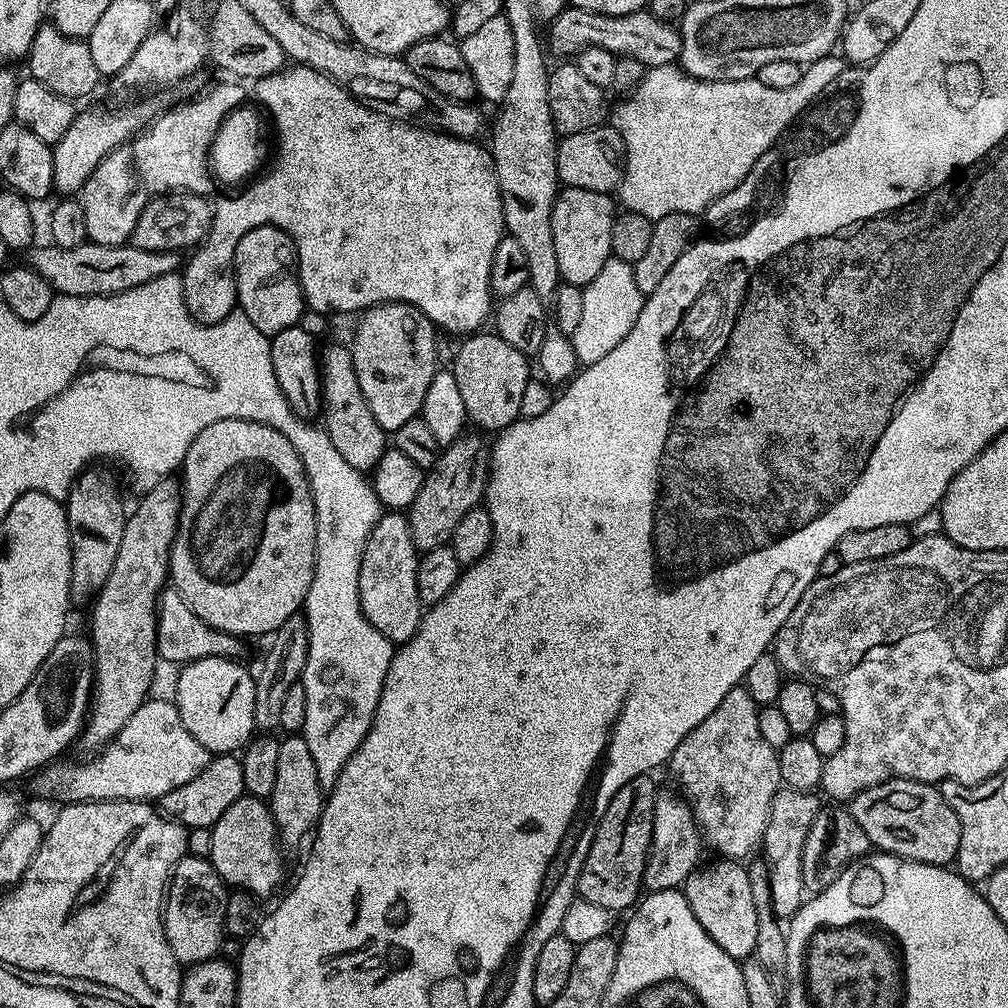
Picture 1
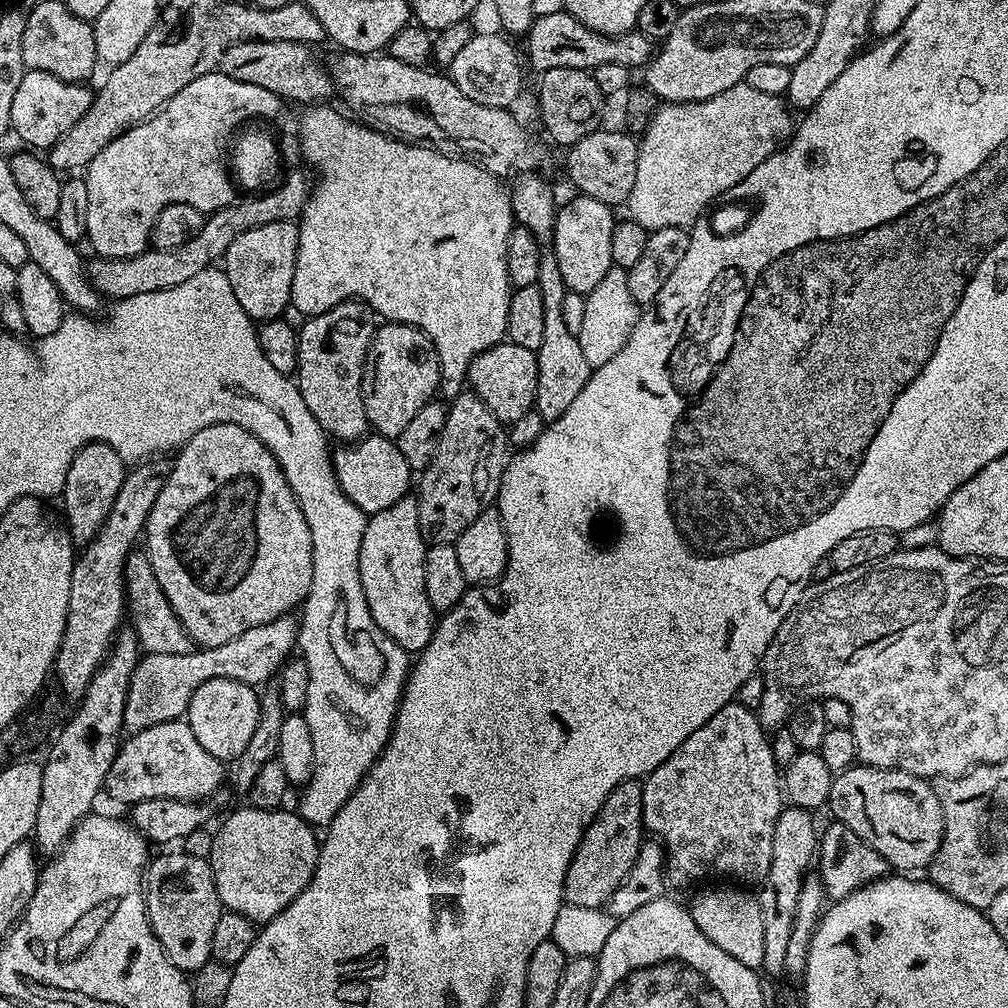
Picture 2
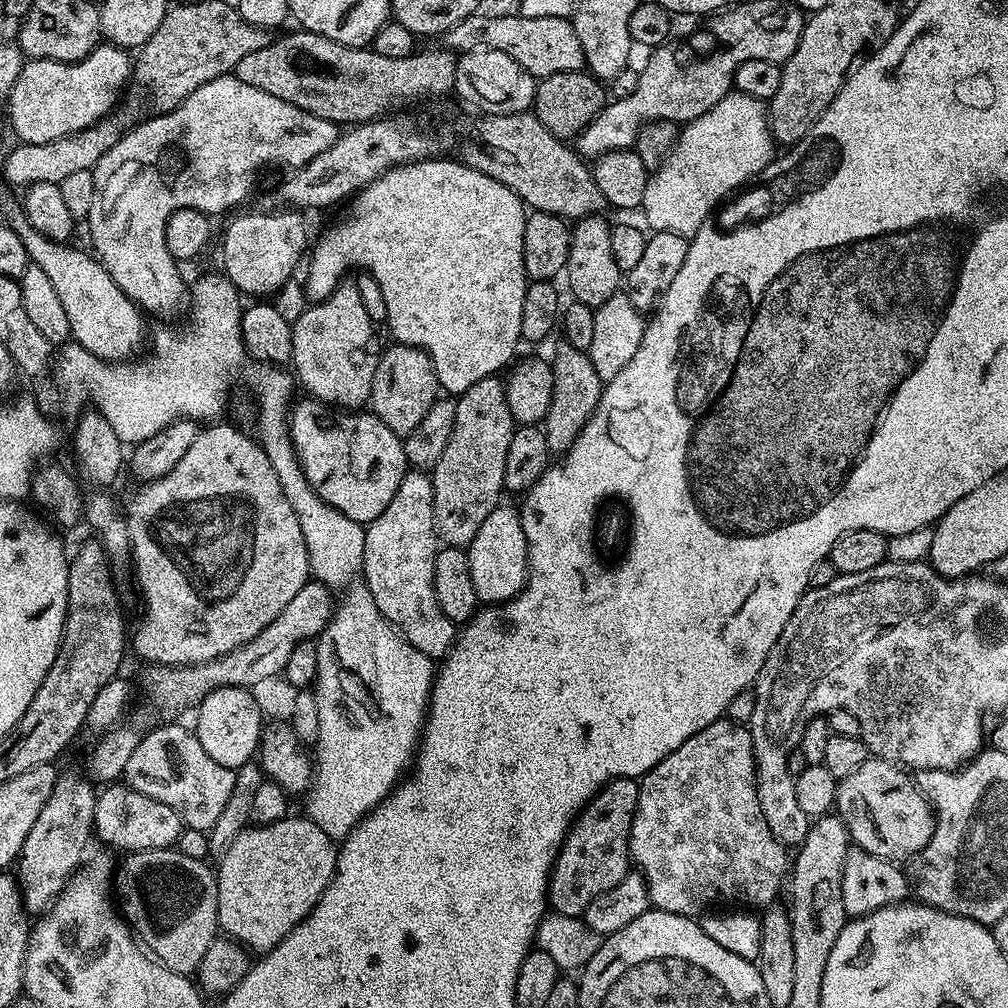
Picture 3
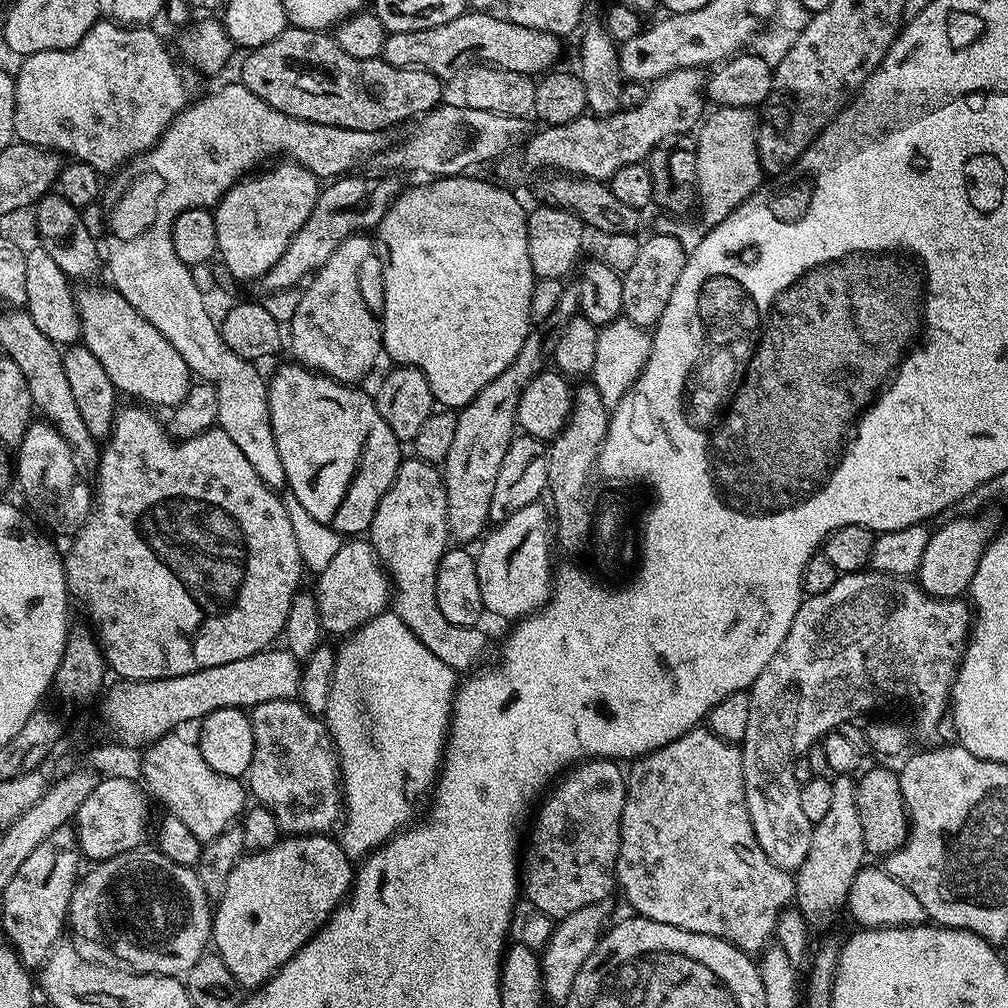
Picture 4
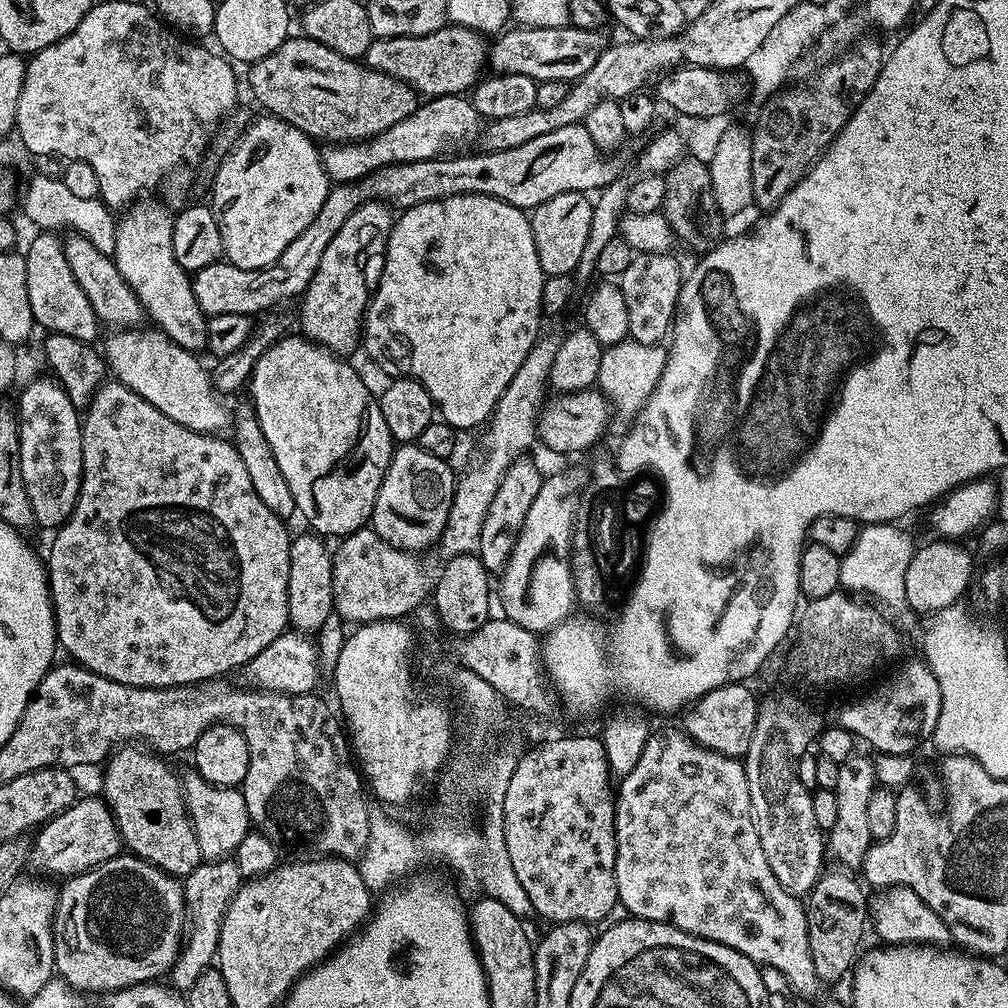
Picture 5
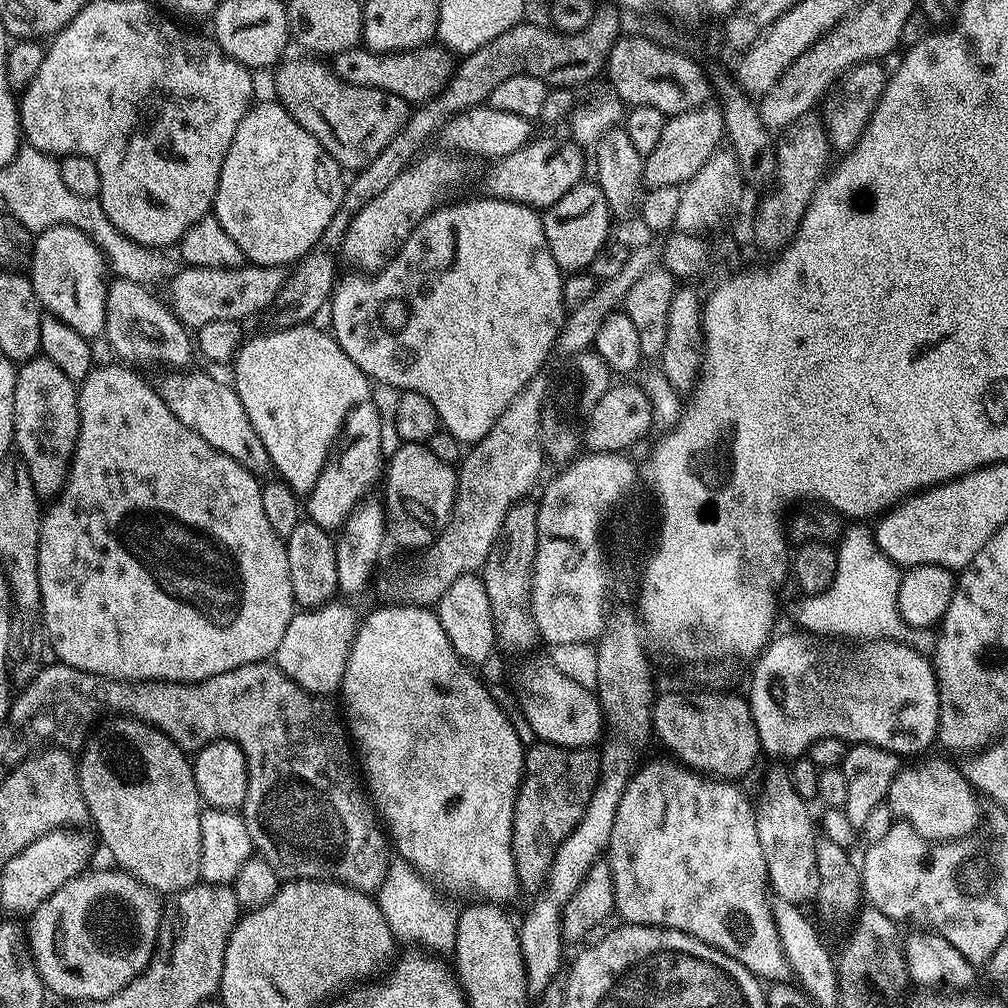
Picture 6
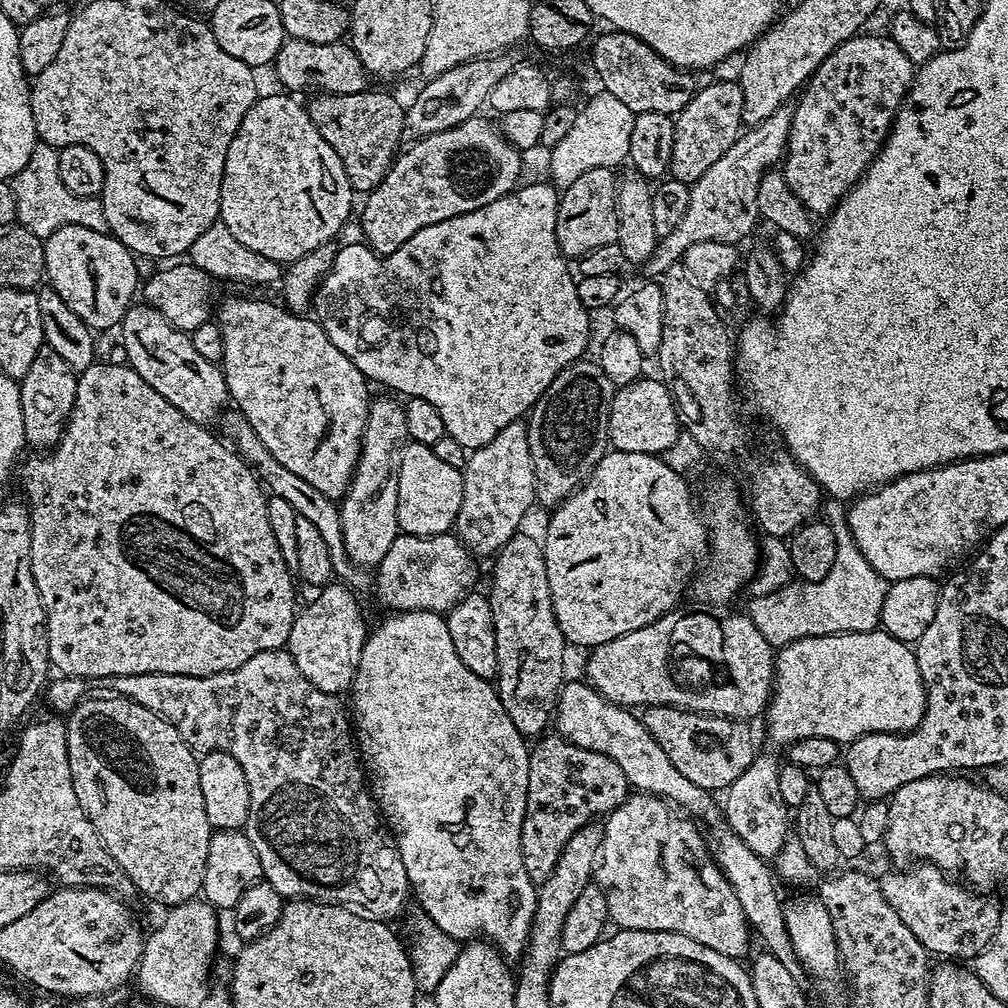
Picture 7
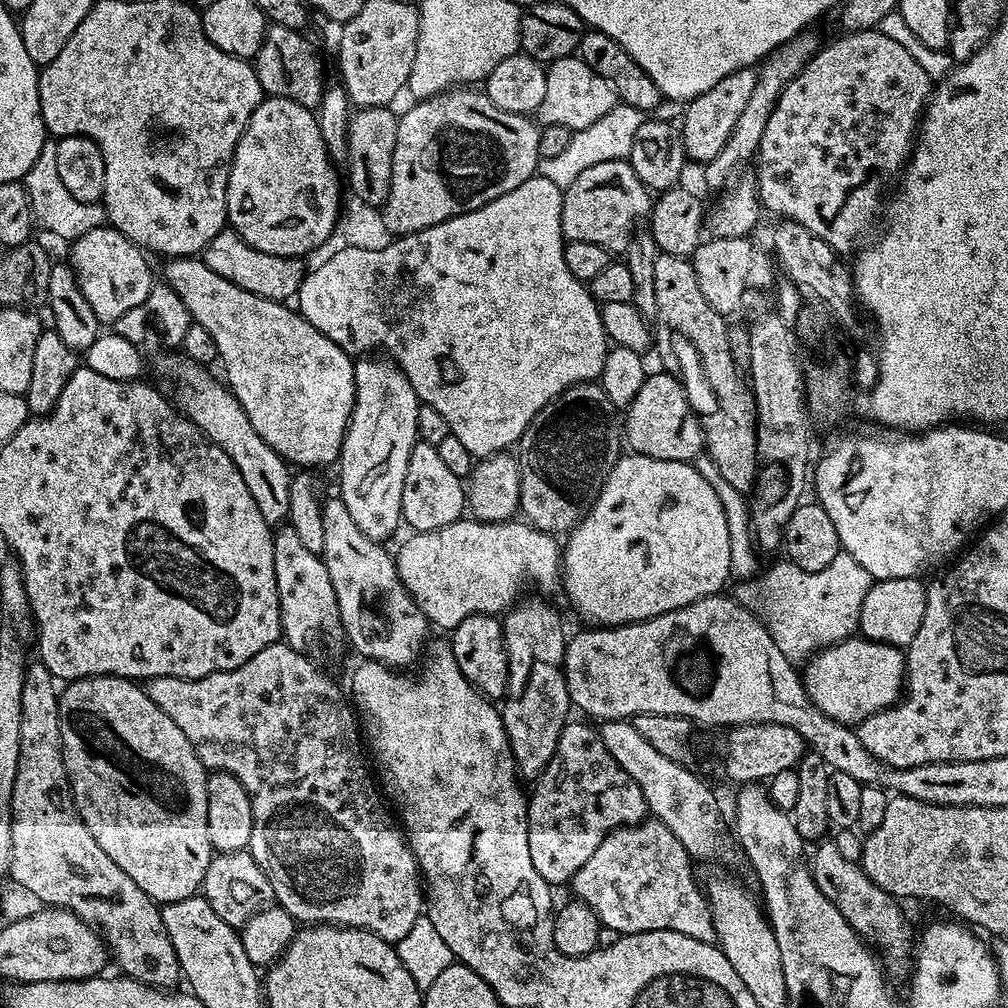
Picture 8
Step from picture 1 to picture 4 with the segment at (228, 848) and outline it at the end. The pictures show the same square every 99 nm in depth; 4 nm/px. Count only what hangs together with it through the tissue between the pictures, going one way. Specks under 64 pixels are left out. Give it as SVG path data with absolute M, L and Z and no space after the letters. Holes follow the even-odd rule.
M317 834L315 836L285 835L277 840L274 846L252 850L241 856L239 862L234 866L234 870L230 870L230 878L226 878L226 886L223 892L219 893L218 899L214 904L211 943L222 958L222 962L226 962L226 966L230 969L230 974L234 974L237 985L241 989L255 990L264 985L283 964L290 962L290 958L294 958L294 954L298 954L298 950L302 950L302 946L306 946L306 942L323 924L328 923L329 916L340 907L342 901L347 897L354 879L354 864L348 861L351 860L349 853L344 851L341 841L339 839L331 840L332 838L328 834Z

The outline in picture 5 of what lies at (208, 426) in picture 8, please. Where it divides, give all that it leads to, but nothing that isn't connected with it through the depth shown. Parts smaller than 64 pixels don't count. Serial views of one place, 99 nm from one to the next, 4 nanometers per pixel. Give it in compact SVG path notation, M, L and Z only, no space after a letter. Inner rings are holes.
M68 234L62 240L66 262L70 262L70 270L74 270L74 278L78 278L78 286L82 286L82 294L90 298L90 306L94 306L94 314L101 325L112 330L123 330L126 328L140 328L146 320L144 306L138 294L130 290L126 278L118 270L115 259L106 253L100 252L88 241L87 238Z

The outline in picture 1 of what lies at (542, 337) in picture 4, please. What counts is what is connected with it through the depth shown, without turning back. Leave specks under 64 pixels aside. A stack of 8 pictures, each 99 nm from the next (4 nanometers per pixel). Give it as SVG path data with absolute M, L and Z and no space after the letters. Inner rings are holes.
M460 434L455 437L452 445L445 447L436 460L433 468L427 469L422 482L422 490L418 490L418 498L406 510L408 525L410 526L410 538L414 542L417 553L423 554L434 550L438 546L448 544L451 541L458 521L462 519L462 514L470 514L483 501L484 487L488 484L488 465L490 463L490 444L484 441L483 435L464 436Z

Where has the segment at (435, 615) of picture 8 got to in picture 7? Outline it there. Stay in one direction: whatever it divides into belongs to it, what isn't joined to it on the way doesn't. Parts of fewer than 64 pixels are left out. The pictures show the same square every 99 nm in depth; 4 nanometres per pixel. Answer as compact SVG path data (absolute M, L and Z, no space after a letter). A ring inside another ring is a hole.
M452 532L437 536L398 534L394 546L375 569L376 596L388 610L426 610L446 614L463 596L477 587L476 564L471 552Z

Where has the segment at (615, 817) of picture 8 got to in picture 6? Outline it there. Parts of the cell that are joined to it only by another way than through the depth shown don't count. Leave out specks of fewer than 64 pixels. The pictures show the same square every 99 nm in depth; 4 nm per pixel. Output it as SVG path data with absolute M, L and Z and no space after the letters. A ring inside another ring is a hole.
M537 742L525 751L524 777L514 806L512 853L520 887L528 894L540 891L552 865L554 854L574 830L590 802L600 762L595 751L586 748L560 748Z

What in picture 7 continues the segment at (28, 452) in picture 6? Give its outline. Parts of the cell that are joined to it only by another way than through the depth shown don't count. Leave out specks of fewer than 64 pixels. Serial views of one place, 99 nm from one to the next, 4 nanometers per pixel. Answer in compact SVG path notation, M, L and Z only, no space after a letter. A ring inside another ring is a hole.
M46 346L38 350L30 370L19 381L24 443L29 449L51 450L60 441L74 406L77 379L77 373L72 371L71 366L55 350Z

